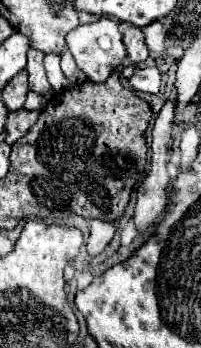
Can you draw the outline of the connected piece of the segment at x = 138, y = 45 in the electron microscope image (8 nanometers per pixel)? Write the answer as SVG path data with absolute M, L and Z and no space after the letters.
M130 25L124 33L124 45L128 49L128 57L132 59L132 63L144 63L148 57L148 47L144 43L144 33L140 27Z

